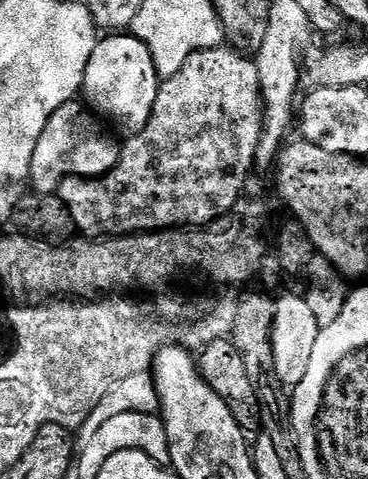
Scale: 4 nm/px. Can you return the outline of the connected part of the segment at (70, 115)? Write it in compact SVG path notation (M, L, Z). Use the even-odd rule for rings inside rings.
M71 101L60 105L60 109L48 117L48 125L44 125L40 141L36 141L29 186L39 195L53 195L65 179L79 175L81 171L94 171L98 176L109 173L118 164L122 147L110 136L105 125L85 102Z

